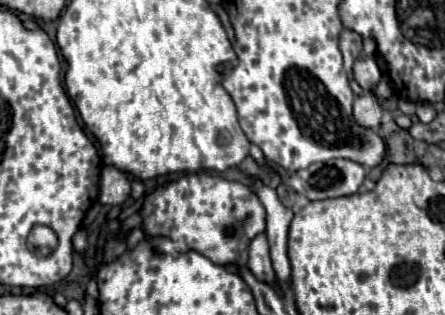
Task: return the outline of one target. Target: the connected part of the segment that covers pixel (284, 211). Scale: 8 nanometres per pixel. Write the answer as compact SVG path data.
M250 177L252 187L256 195L260 197L260 203L266 209L266 237L270 243L270 255L272 255L272 265L274 273L278 279L278 287L282 291L288 289L288 279L290 279L290 261L286 255L286 239L288 239L288 227L294 217L292 209L284 207L282 201L278 199L278 193L264 185L260 179Z

